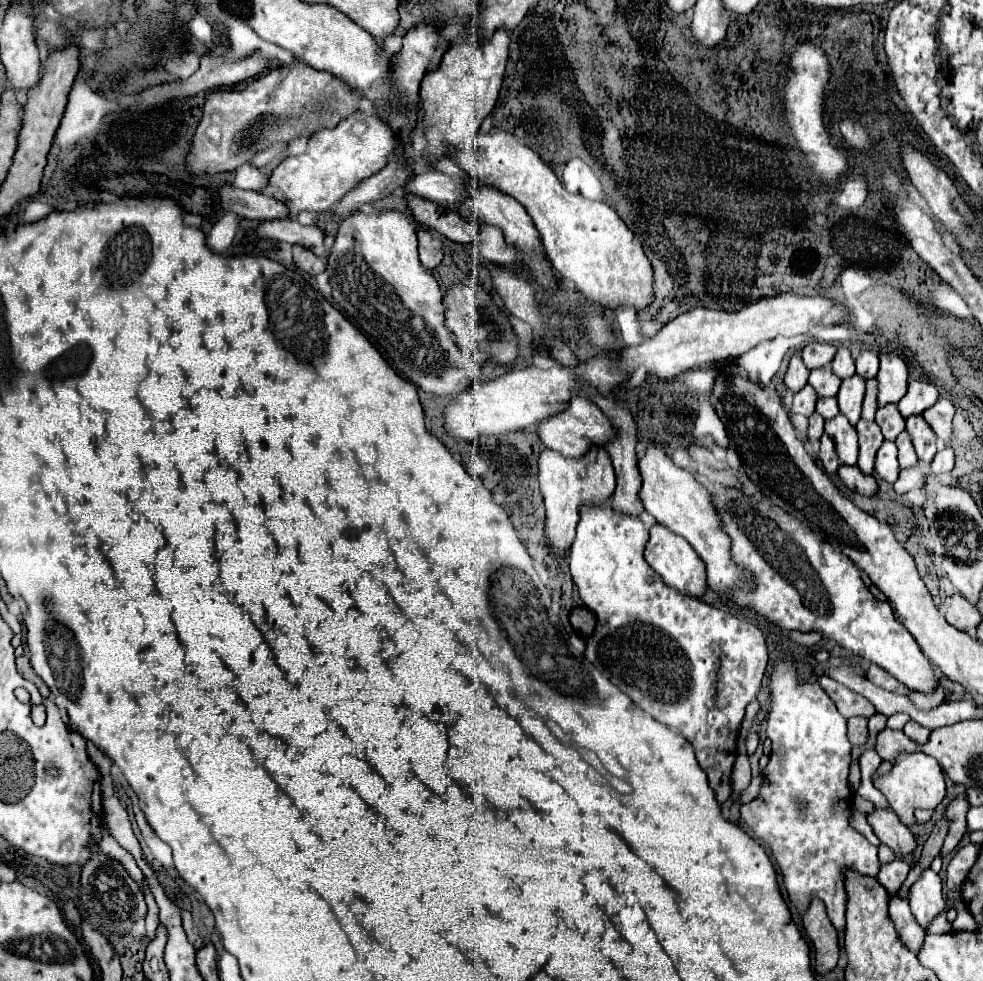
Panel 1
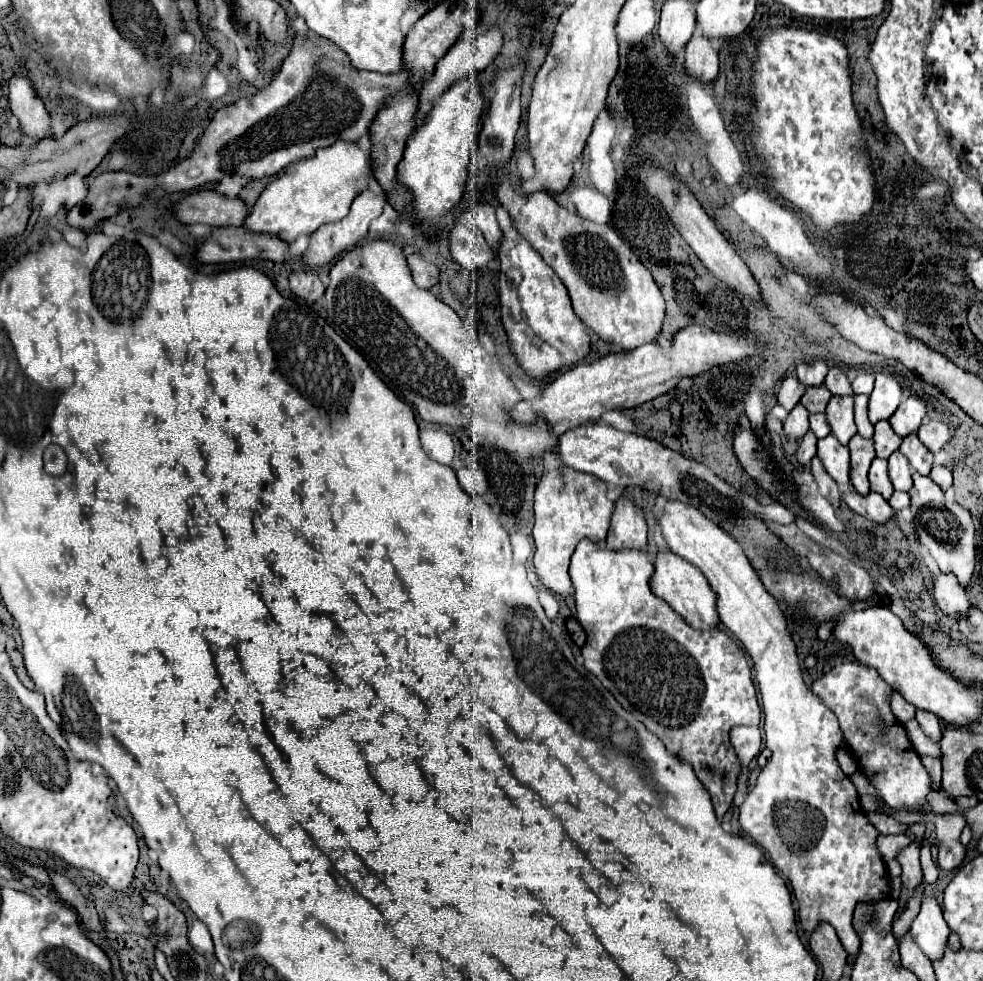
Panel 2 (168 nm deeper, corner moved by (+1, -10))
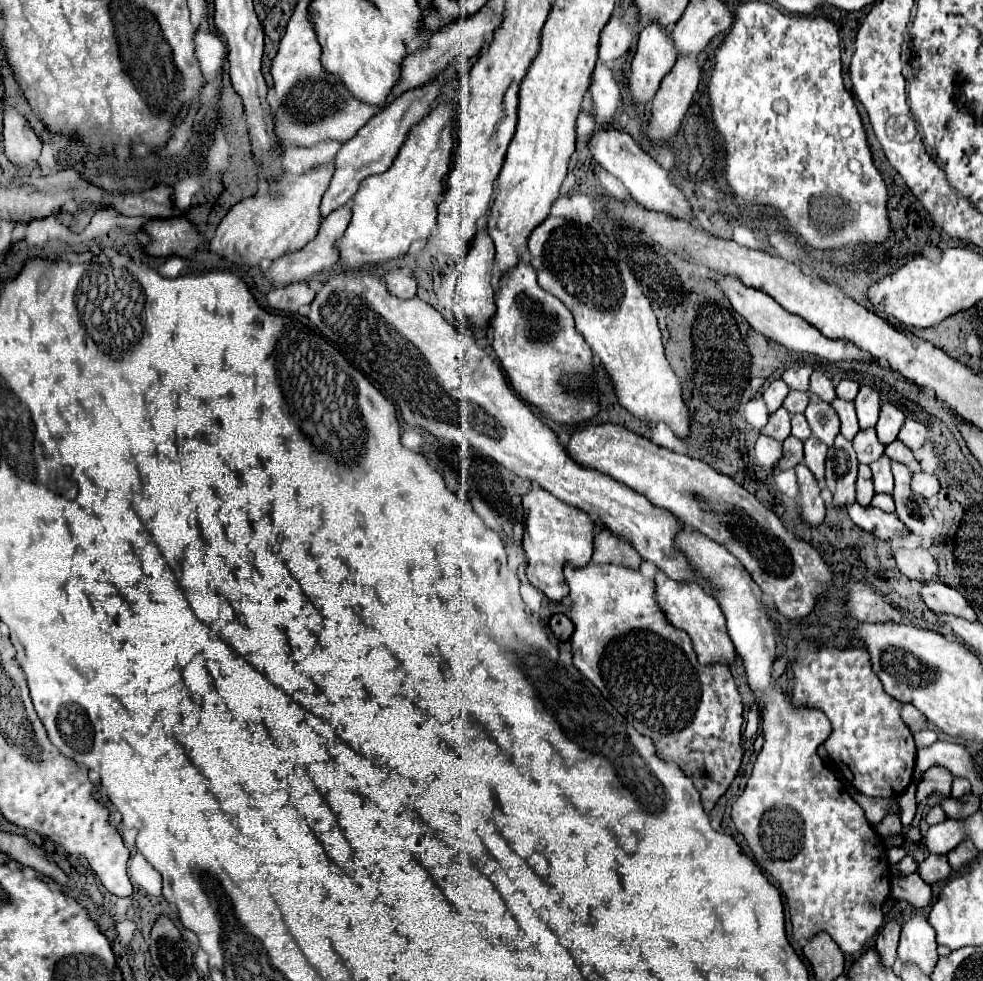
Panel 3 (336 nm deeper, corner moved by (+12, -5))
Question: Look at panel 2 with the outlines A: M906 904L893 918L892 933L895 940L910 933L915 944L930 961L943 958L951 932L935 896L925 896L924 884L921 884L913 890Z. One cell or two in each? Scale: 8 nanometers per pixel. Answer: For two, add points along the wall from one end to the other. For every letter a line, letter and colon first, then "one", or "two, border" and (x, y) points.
A: two, border (925, 896), (921, 900), (919, 910), (912, 920), (909, 932)

